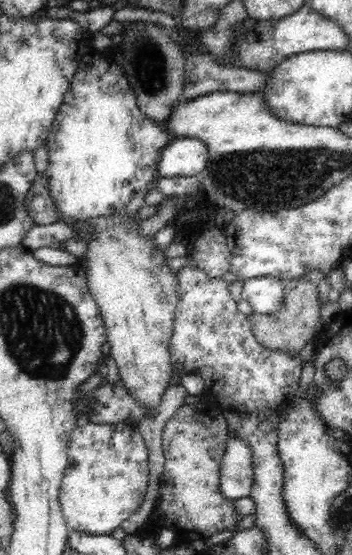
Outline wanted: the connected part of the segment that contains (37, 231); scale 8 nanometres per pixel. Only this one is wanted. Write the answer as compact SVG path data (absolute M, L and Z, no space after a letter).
M54 222L46 225L33 225L29 228L29 232L23 236L21 240L21 247L29 252L36 251L41 247L58 246L60 242L69 240L71 238L81 238L84 236L79 231L73 231L69 225L65 223Z

